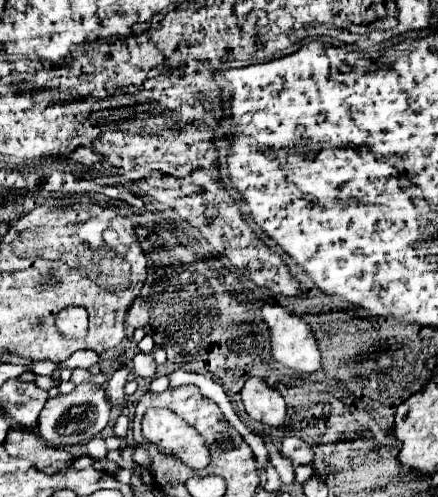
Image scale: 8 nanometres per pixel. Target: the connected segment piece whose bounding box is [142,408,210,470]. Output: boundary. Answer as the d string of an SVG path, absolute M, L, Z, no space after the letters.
M150 408L142 420L142 432L159 449L176 454L194 470L202 470L210 462L206 440L172 410Z

